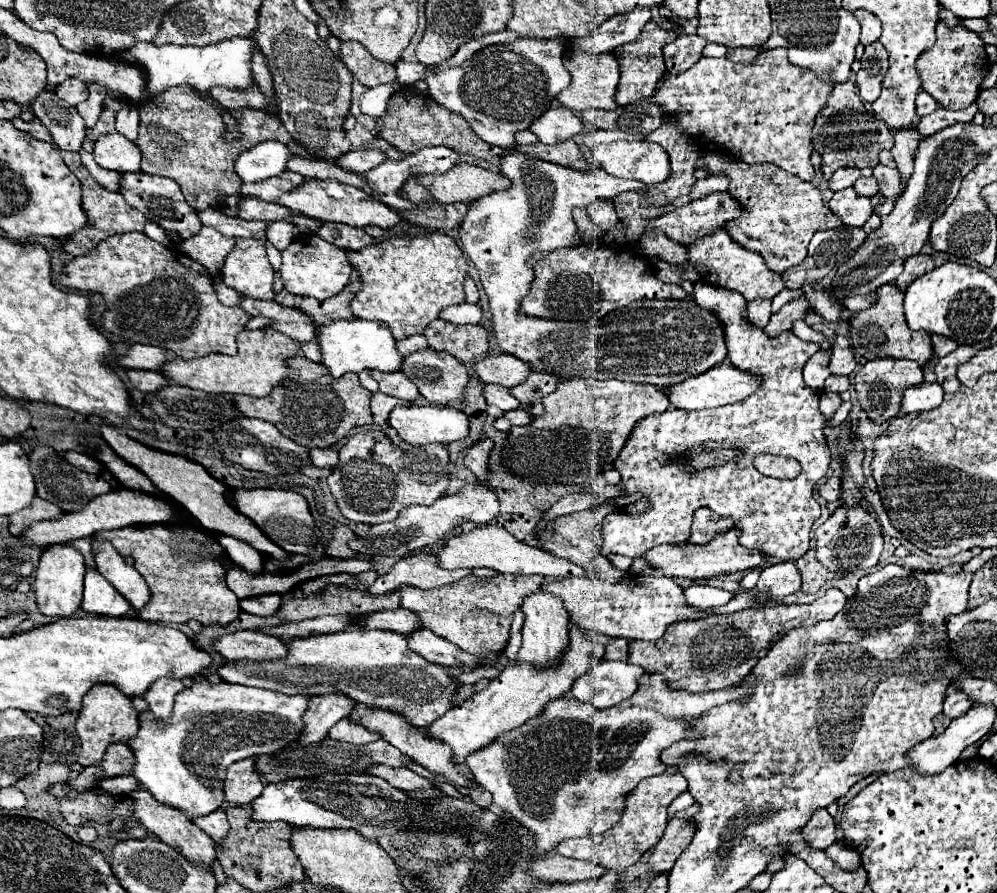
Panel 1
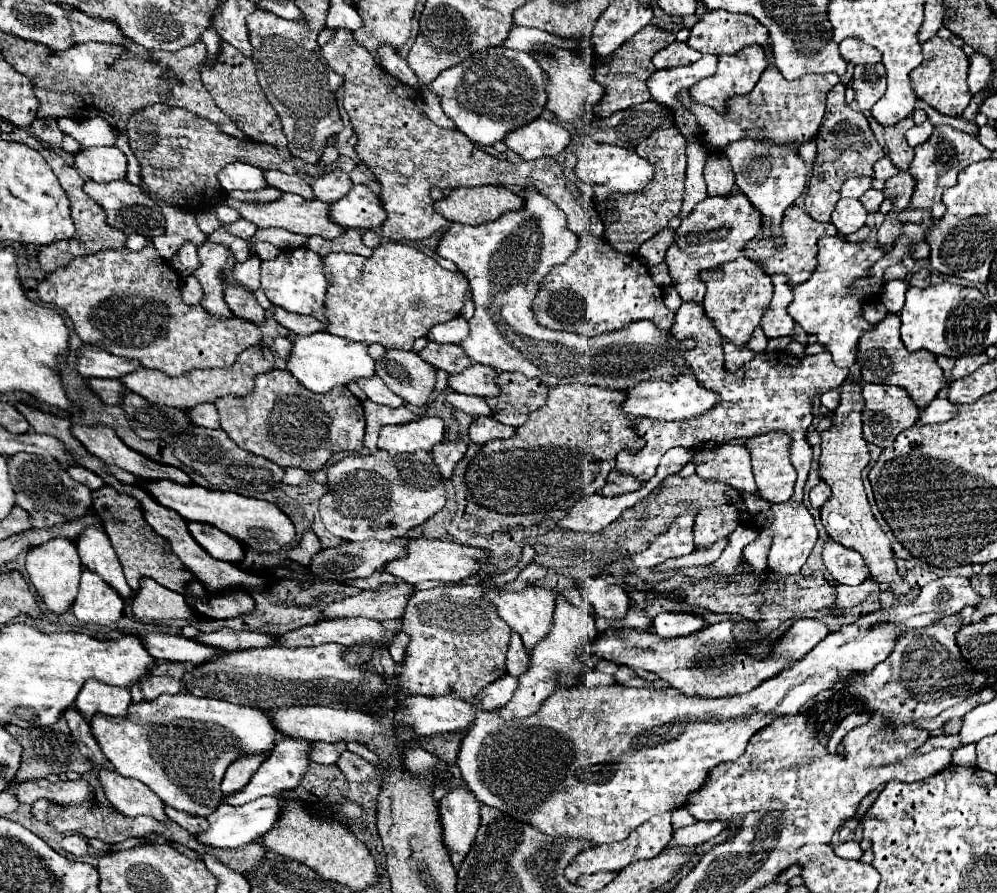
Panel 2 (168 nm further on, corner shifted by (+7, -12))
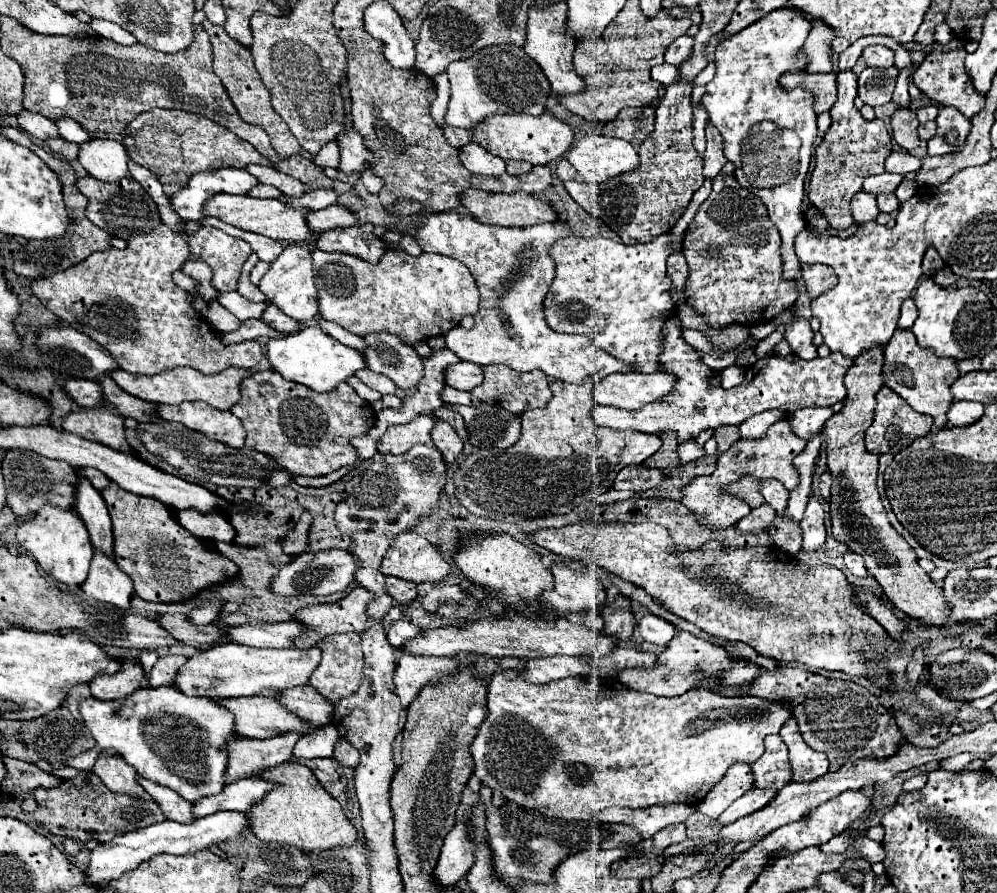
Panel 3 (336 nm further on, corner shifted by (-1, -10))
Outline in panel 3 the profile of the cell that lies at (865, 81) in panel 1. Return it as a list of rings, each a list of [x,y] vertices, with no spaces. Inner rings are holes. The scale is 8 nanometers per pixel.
[[[866,68],[858,76],[858,96],[868,106],[888,104],[892,100],[898,68]]]

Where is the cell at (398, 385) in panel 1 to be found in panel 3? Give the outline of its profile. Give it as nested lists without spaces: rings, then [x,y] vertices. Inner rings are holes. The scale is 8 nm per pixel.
[[[360,370],[358,374],[356,374],[368,388],[372,388],[372,390],[378,390],[380,394],[394,394],[394,390],[396,390],[396,386],[394,386],[394,382],[388,378],[388,376],[384,376],[384,374],[376,374],[376,372],[372,372],[372,370]]]

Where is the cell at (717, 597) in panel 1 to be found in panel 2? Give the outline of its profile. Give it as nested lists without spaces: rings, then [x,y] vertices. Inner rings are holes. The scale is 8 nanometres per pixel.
[[[660,612],[652,620],[654,632],[662,638],[686,636],[686,634],[692,634],[692,632],[704,628],[704,624],[706,624],[704,616],[692,614],[692,612]]]

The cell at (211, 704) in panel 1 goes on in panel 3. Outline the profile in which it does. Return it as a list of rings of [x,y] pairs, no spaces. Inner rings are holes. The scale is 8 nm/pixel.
[[[174,686],[162,688],[140,688],[134,690],[130,698],[122,702],[102,702],[98,698],[86,698],[80,702],[80,716],[88,730],[92,732],[100,750],[114,750],[130,766],[136,768],[144,778],[168,786],[176,790],[188,802],[196,802],[202,796],[218,794],[224,788],[224,772],[226,772],[226,742],[234,738],[234,716],[228,710],[222,710],[210,698],[194,698],[186,696]]]

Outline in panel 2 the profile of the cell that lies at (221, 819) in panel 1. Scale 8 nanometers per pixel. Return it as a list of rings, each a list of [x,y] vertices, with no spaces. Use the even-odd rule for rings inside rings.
[[[166,806],[166,814],[168,814],[168,818],[170,818],[172,822],[180,824],[182,828],[186,828],[186,830],[188,830],[190,834],[194,834],[194,836],[198,836],[198,834],[206,832],[206,828],[208,828],[206,818],[200,818],[200,816],[190,816],[190,814],[180,812],[180,810],[176,810],[176,808]]]

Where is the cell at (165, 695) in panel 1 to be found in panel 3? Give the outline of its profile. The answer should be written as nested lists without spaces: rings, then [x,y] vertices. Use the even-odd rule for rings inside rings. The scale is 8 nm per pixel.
[[[162,656],[158,658],[158,662],[154,664],[148,682],[152,688],[158,686],[172,686],[174,676],[178,674],[178,668],[186,662],[186,656]]]

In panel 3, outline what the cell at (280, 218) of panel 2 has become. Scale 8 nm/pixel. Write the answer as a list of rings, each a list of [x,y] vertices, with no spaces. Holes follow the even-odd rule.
[[[214,194],[210,200],[206,200],[204,208],[202,208],[202,218],[220,218],[226,224],[232,224],[240,230],[246,232],[256,232],[256,234],[264,234],[270,236],[278,242],[286,240],[286,242],[300,242],[312,236],[312,230],[306,224],[306,212],[308,210],[296,210],[286,206],[284,202],[278,200],[258,200],[258,198],[250,198],[250,196],[234,196],[234,194]]]

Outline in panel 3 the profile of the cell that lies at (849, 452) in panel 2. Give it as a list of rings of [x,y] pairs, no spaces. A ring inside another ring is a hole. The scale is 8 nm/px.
[[[872,346],[854,360],[844,380],[844,386],[848,390],[844,408],[838,414],[834,414],[824,428],[824,438],[828,444],[828,470],[832,474],[832,536],[866,560],[868,572],[878,580],[878,584],[884,590],[884,596],[900,612],[924,622],[926,626],[946,628],[946,636],[956,638],[966,634],[974,626],[974,622],[954,622],[950,618],[950,604],[946,602],[942,588],[936,586],[930,580],[930,576],[918,566],[918,556],[912,550],[912,546],[888,522],[886,510],[880,502],[880,494],[876,488],[878,456],[868,454],[864,448],[864,432],[874,418],[876,392],[884,386],[882,348],[884,346]]]

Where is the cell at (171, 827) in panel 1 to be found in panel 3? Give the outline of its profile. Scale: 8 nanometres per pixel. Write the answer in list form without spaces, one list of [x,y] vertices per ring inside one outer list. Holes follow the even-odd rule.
[[[100,754],[94,762],[92,772],[108,786],[108,790],[112,792],[120,792],[120,794],[128,794],[134,798],[142,798],[142,800],[152,800],[150,794],[136,782],[138,772],[134,768],[128,766],[128,762],[124,758],[118,758],[118,754],[114,756],[104,756]]]

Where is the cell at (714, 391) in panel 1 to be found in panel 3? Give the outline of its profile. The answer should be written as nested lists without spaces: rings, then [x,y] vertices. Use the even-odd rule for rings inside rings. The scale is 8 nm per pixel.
[[[668,372],[610,374],[596,382],[594,400],[604,406],[638,410],[668,394],[676,378]]]

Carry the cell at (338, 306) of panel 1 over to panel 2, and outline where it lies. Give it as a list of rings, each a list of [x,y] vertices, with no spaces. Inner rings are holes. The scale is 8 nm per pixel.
[[[274,308],[274,318],[278,324],[282,324],[284,328],[288,328],[294,334],[314,334],[318,330],[326,330],[326,324],[320,322],[314,316],[302,316],[302,314],[294,314],[294,312],[286,312],[284,308]]]

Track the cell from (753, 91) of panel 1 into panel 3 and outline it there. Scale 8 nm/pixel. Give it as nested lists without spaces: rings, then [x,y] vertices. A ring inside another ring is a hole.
[[[800,72],[800,74],[784,74],[782,76],[782,86],[786,90],[790,88],[804,88],[810,90],[816,96],[816,104],[814,110],[826,112],[834,106],[837,100],[837,73],[830,72],[830,74],[808,74],[808,72]]]

